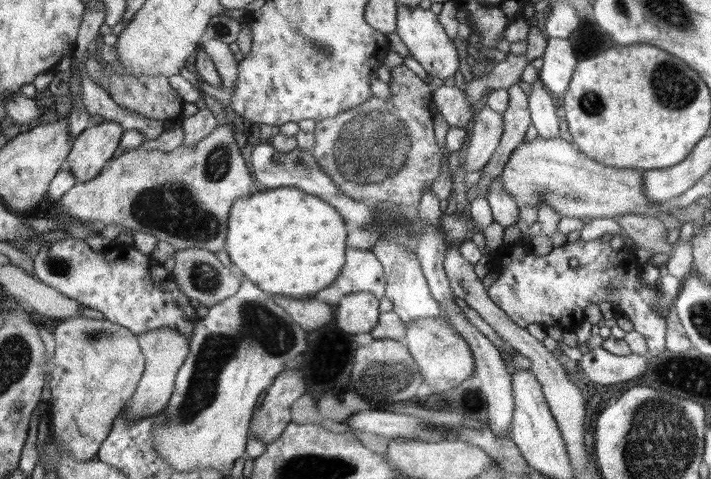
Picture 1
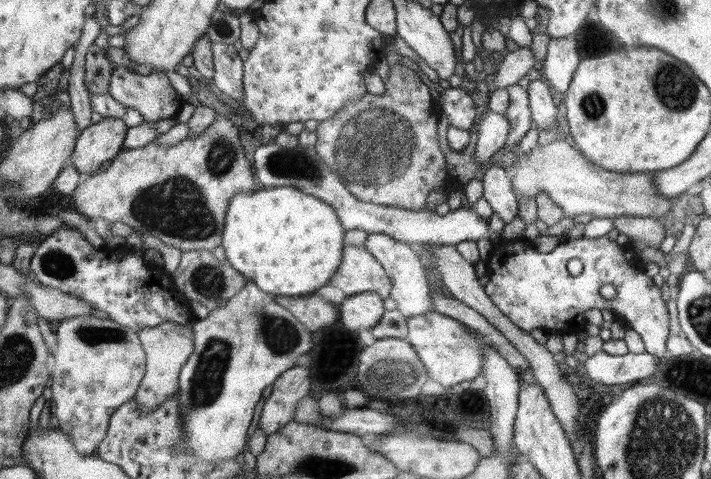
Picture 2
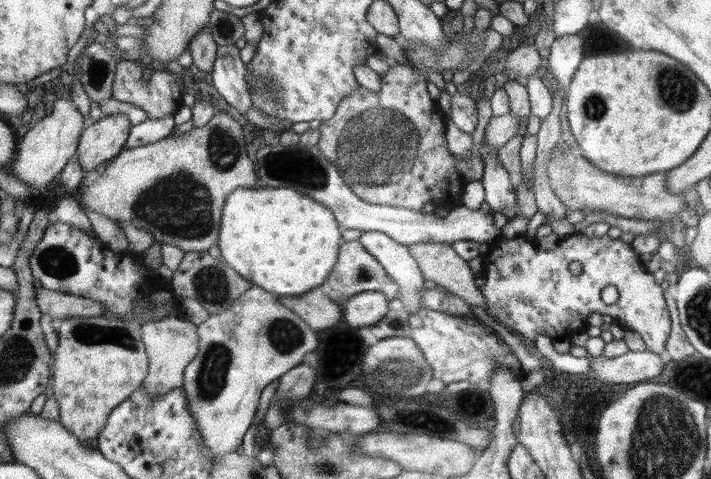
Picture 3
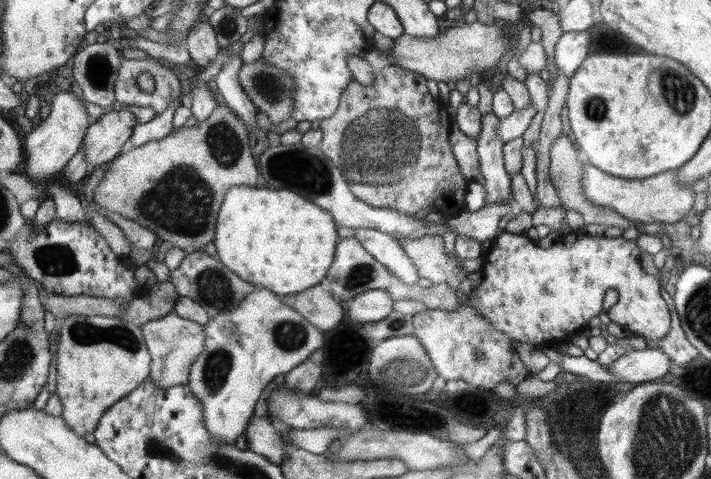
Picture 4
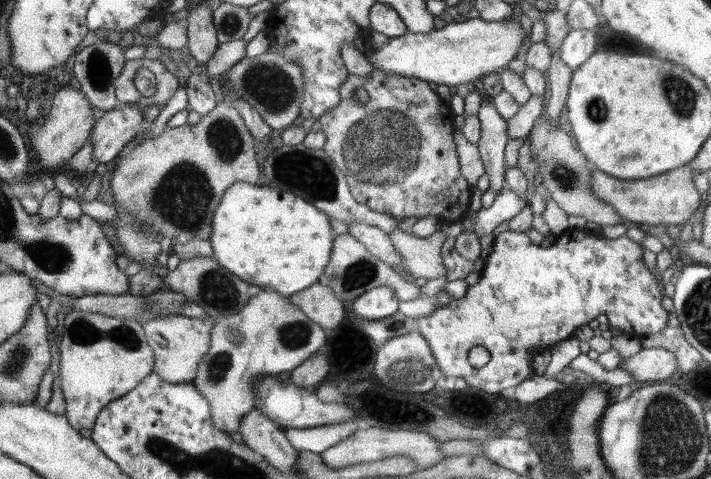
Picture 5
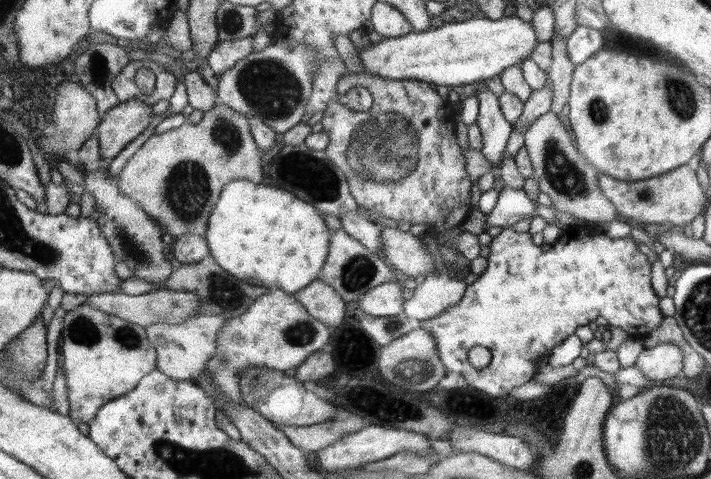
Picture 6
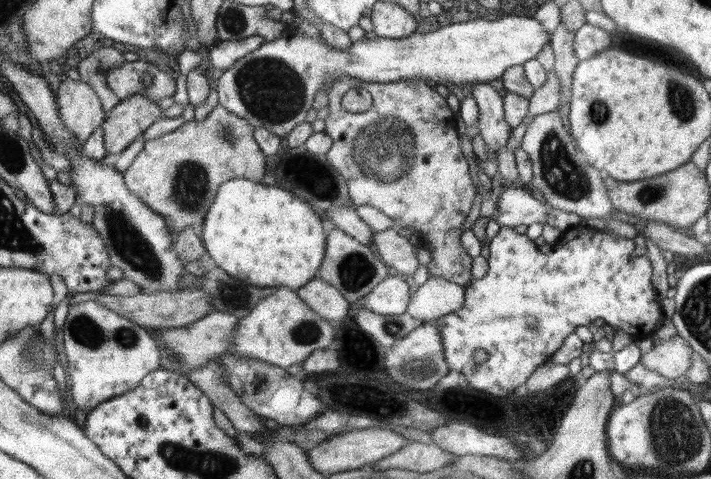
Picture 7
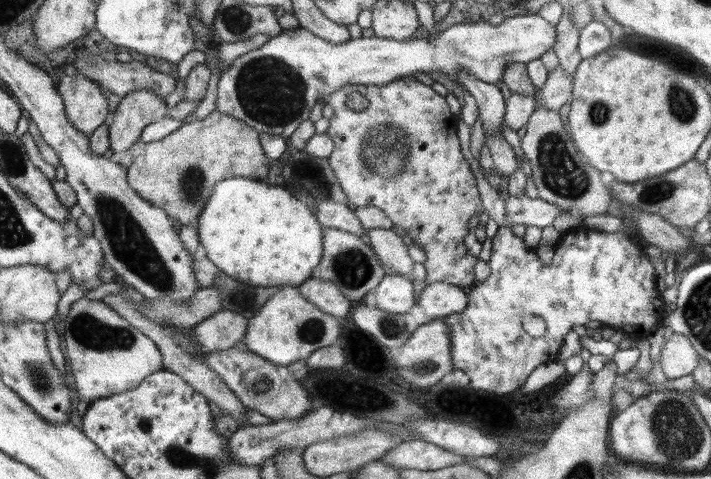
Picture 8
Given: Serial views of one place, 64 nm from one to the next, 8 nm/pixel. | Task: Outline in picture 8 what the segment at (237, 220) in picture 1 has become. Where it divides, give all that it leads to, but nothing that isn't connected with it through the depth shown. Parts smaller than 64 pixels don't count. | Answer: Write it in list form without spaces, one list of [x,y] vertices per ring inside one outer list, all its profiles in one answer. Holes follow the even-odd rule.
[[[234,177],[218,182],[212,190],[208,208],[204,208],[200,214],[197,227],[206,256],[214,263],[214,267],[242,283],[250,283],[255,287],[300,286],[314,276],[313,271],[319,266],[323,256],[322,227],[318,224],[317,217],[312,214],[310,203],[308,202],[306,208],[302,202],[306,200],[294,195],[284,186],[270,185],[265,181]]]

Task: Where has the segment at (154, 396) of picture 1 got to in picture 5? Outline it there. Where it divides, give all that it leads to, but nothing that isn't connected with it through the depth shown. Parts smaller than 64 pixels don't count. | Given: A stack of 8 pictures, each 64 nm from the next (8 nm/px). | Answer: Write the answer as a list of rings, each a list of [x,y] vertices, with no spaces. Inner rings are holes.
[[[168,315],[166,318],[150,318],[144,321],[142,325],[147,338],[147,344],[152,350],[155,359],[153,373],[158,374],[162,380],[166,380],[170,384],[192,382],[194,377],[196,377],[198,362],[208,351],[210,329],[214,325],[214,319]]]

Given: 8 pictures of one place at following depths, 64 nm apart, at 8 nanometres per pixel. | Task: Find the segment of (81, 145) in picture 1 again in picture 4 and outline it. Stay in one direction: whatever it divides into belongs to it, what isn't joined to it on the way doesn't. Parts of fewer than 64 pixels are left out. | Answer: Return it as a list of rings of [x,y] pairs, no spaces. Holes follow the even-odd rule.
[[[108,110],[97,120],[92,120],[81,150],[86,162],[92,168],[113,161],[122,150],[122,147],[132,137],[134,127],[138,125],[132,112],[128,110]]]

